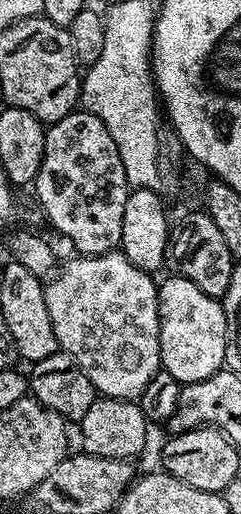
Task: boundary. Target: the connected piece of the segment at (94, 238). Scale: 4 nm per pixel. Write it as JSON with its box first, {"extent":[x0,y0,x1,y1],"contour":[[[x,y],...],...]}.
{"extent":[32,108,132,256],"contour":[[[81,108],[64,116],[58,122],[49,123],[44,140],[44,160],[40,160],[40,172],[34,177],[32,191],[38,197],[50,226],[58,234],[63,234],[77,253],[82,256],[97,256],[117,251],[122,244],[124,228],[124,204],[132,187],[124,176],[124,164],[112,140],[104,120],[92,116]]]}

